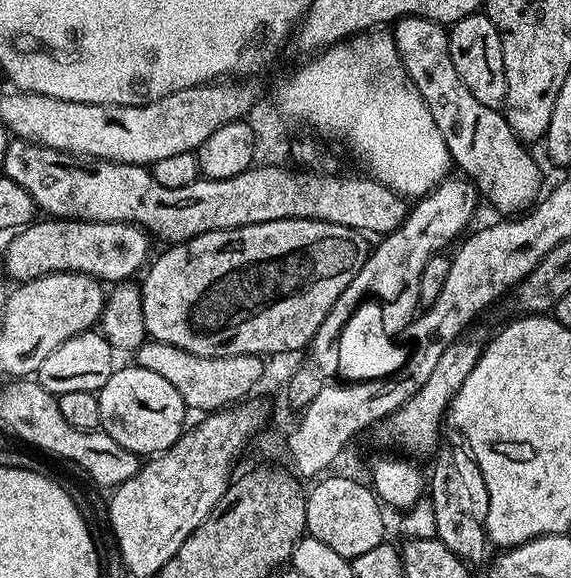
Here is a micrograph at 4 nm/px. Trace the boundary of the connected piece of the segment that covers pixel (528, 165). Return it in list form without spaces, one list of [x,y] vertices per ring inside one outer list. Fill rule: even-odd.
[[[402,17],[392,26],[391,32],[393,40],[397,42],[397,50],[402,63],[405,64],[407,75],[415,83],[419,95],[423,95],[431,111],[431,119],[435,127],[439,127],[439,135],[443,135],[447,143],[452,164],[456,168],[458,165],[474,181],[472,184],[476,192],[480,196],[482,193],[499,212],[503,213],[501,215],[517,215],[528,210],[539,197],[537,192],[541,189],[541,169],[537,166],[536,159],[525,150],[528,148],[518,141],[517,136],[511,131],[511,127],[505,121],[504,112],[501,109],[483,107],[483,103],[479,103],[479,99],[475,99],[475,95],[467,91],[463,79],[459,79],[459,71],[455,71],[455,63],[451,63],[446,26],[426,17]]]

